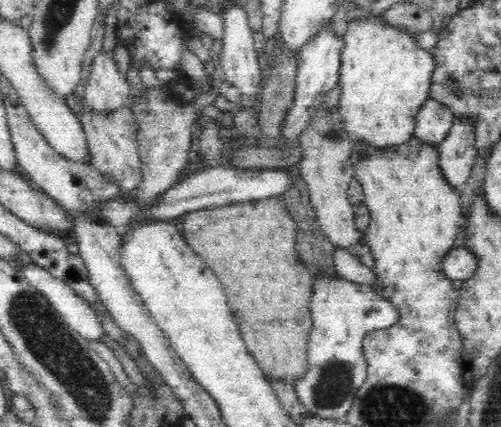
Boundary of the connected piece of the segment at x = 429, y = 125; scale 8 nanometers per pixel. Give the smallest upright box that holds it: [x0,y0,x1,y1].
[414,99,455,148]

